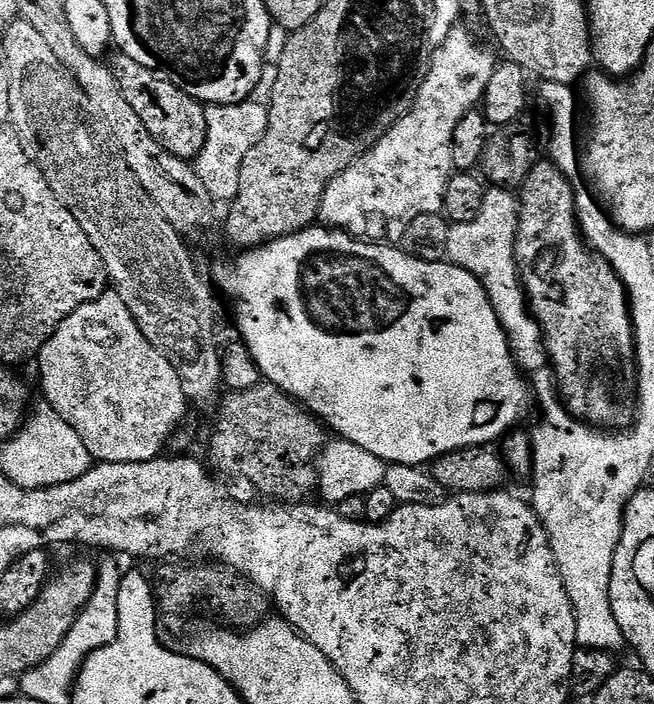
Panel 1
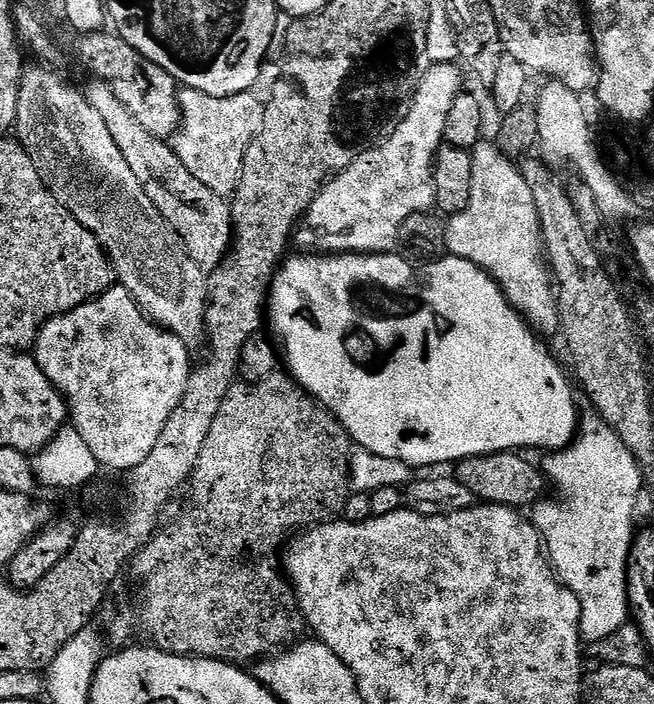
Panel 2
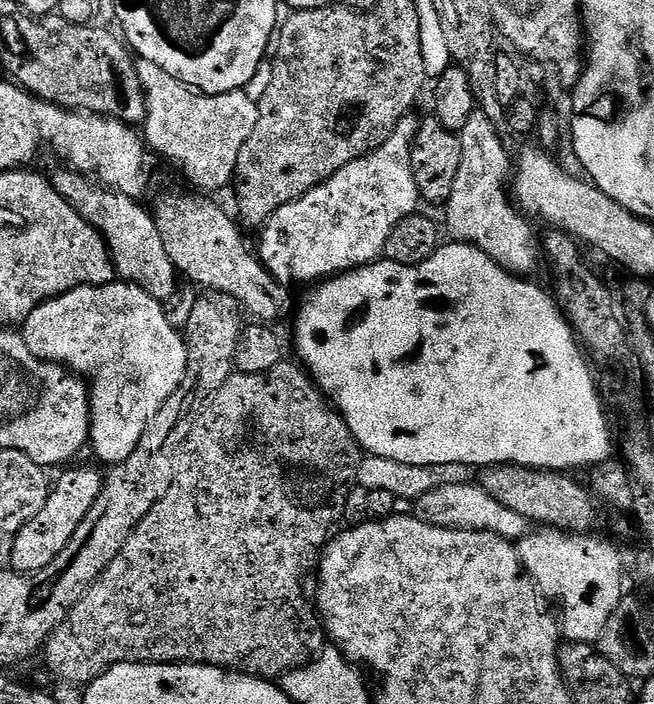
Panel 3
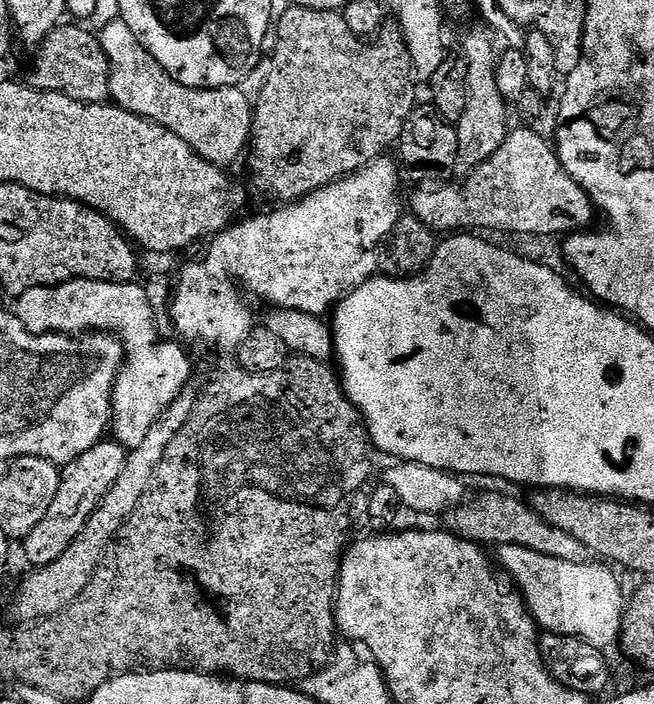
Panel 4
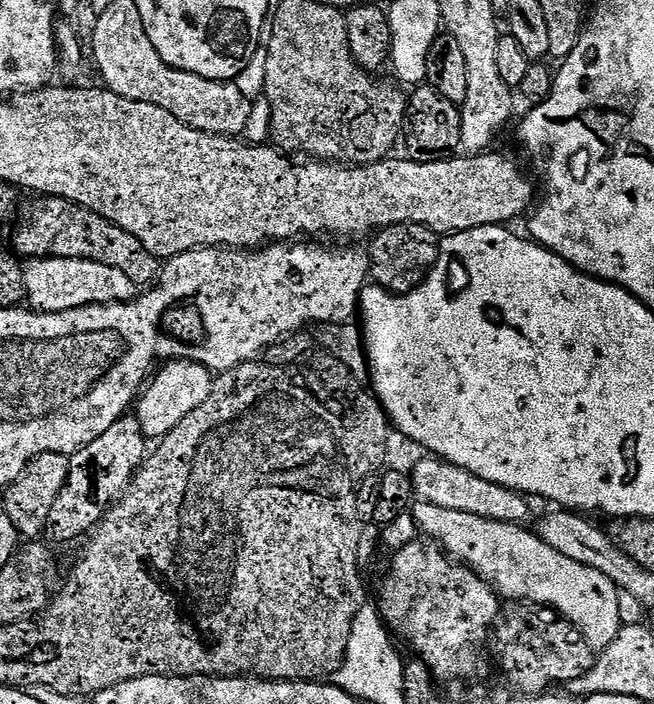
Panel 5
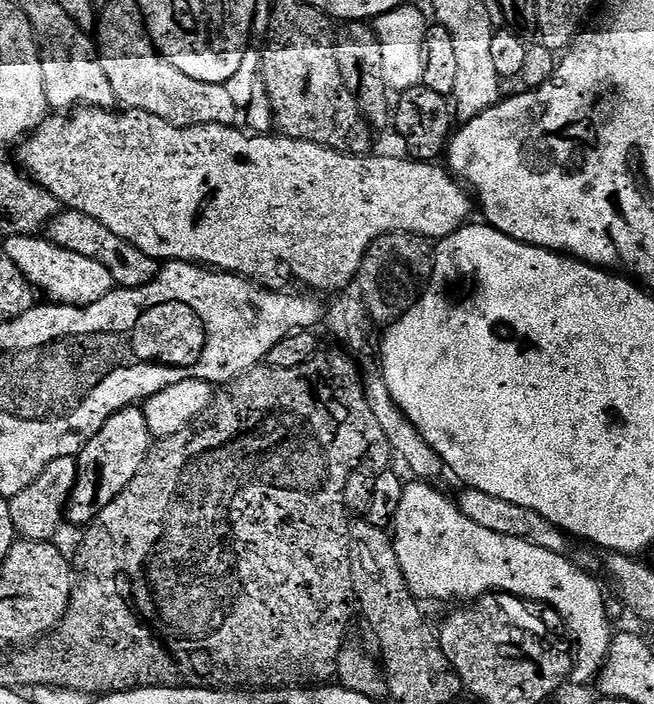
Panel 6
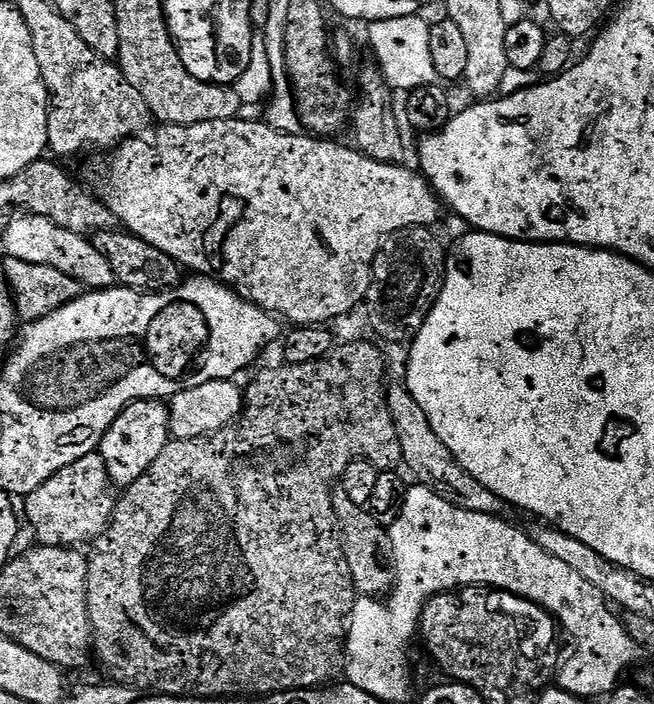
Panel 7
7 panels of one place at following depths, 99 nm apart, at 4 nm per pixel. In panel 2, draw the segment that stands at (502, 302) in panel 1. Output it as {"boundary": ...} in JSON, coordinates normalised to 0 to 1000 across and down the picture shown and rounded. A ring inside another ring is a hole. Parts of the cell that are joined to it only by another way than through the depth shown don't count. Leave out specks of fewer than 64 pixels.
{"boundary":[[[735,202],[719,217],[723,251],[719,253],[717,291],[683,314],[677,325],[679,351],[690,362],[725,372],[725,378],[746,388],[815,472],[827,479],[855,473],[856,438],[829,362],[817,280],[794,237],[757,203]]]}

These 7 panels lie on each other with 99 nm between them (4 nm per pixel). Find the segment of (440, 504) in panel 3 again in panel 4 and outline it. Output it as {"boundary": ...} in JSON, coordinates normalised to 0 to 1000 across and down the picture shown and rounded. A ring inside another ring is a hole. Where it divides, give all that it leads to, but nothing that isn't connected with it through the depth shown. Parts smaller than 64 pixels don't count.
{"boundary":[[[746,699],[742,705],[711,709],[708,716],[677,729],[677,749],[694,761],[705,761],[709,767],[722,767],[735,776],[758,773],[757,776],[798,776],[817,781],[830,790],[853,793],[865,798],[891,801],[901,794],[902,786],[884,764],[865,759],[865,753],[853,753],[841,741],[829,737],[806,714],[787,710],[783,705],[769,705],[765,699]]]}

